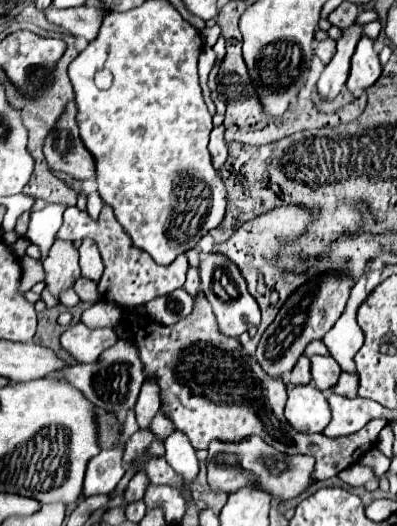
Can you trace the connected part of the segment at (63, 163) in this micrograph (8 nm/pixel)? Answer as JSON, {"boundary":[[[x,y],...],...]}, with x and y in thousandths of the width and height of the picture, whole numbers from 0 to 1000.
{"boundary":[[[174,190],[139,243],[118,255],[108,293],[134,323],[179,331],[199,342],[239,338],[239,308],[209,270],[199,270],[199,243],[189,240],[189,194]]]}

